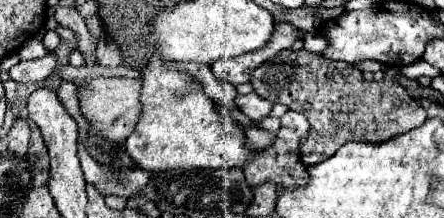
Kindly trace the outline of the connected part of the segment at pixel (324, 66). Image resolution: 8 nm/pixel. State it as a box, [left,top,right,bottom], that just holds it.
[252,51,426,165]

